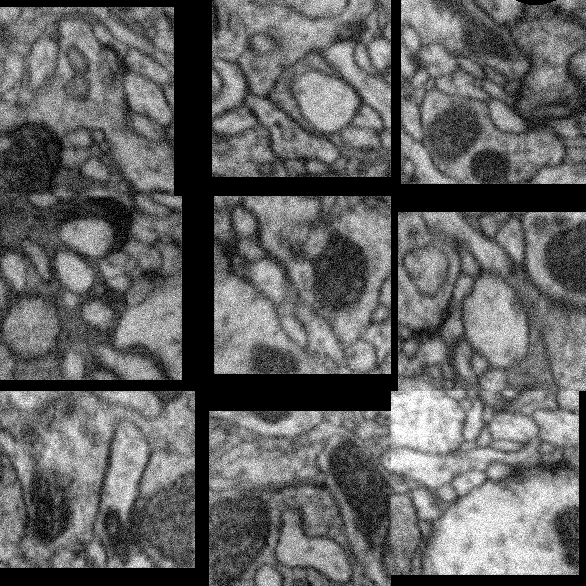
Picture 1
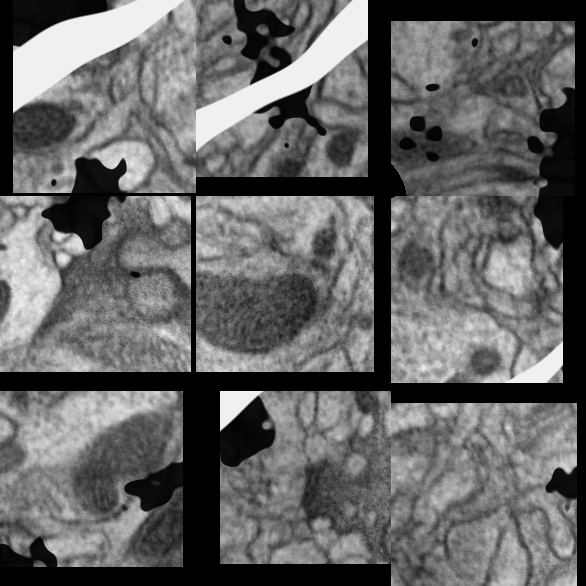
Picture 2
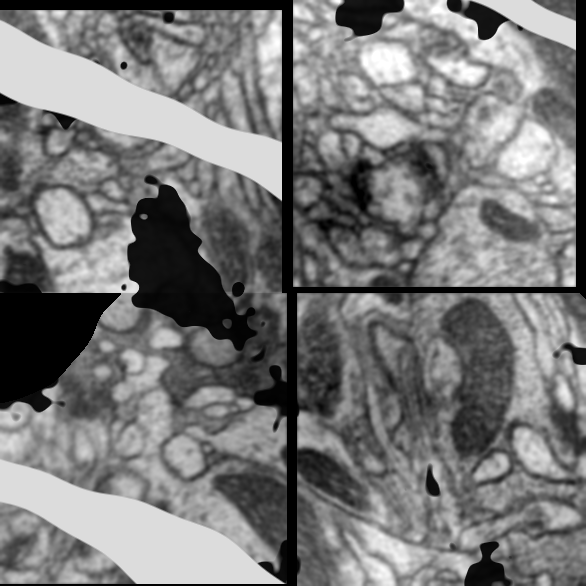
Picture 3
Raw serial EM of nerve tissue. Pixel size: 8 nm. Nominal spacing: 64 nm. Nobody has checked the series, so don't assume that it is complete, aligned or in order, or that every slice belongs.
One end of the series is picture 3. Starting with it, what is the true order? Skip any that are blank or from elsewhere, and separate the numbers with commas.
3, 2, 1

